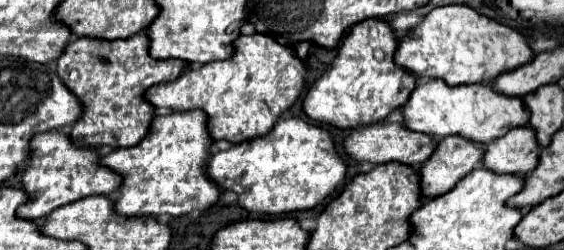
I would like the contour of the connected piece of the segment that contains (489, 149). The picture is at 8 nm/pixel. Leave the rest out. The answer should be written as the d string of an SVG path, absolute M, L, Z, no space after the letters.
M524 125L486 145L484 167L496 173L526 175L530 169L534 169L534 165L538 165L540 149L542 147L538 141L534 141L534 133L530 133L530 129Z

